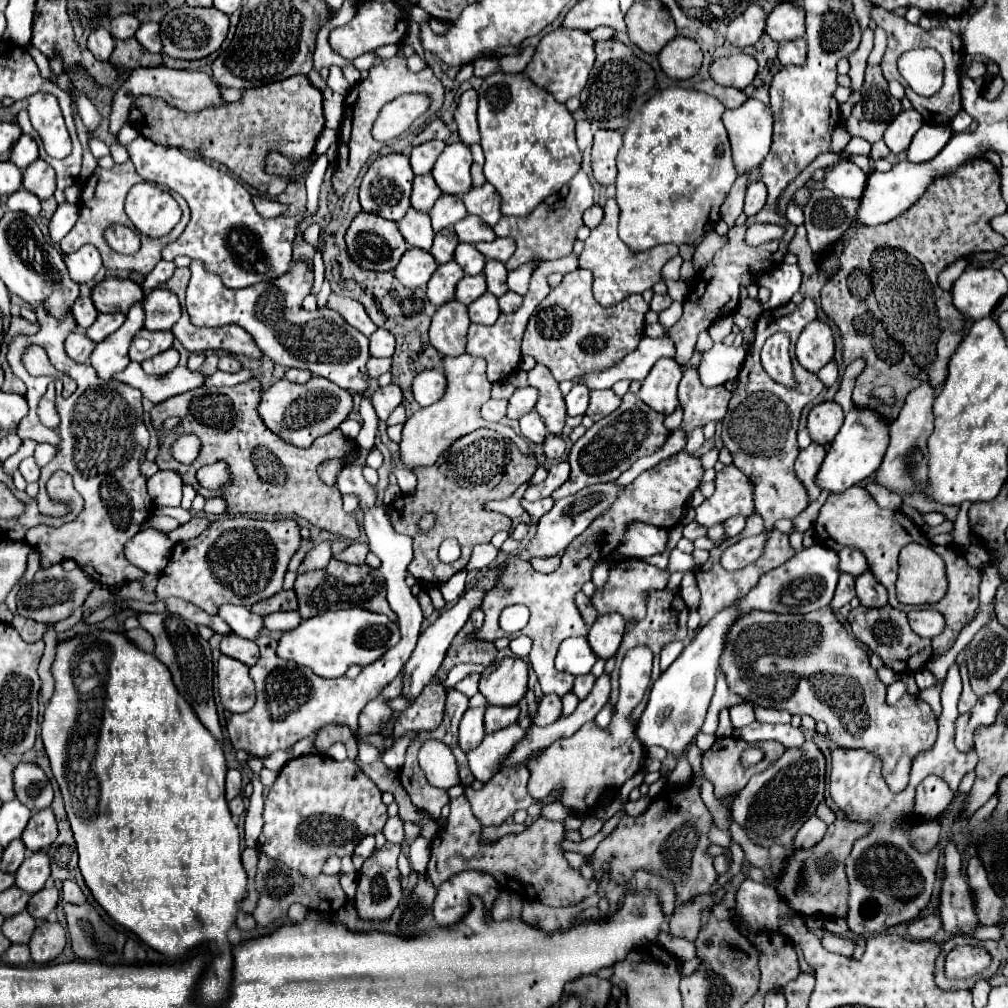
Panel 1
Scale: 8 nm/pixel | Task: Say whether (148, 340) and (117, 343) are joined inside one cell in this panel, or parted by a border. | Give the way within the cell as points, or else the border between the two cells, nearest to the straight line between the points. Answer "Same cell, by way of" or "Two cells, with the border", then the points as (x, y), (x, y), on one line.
Two cells, with the border (130, 362), (128, 350), (131, 341), (133, 340), (133, 337), (139, 331), (141, 331), (141, 329), (144, 328)

